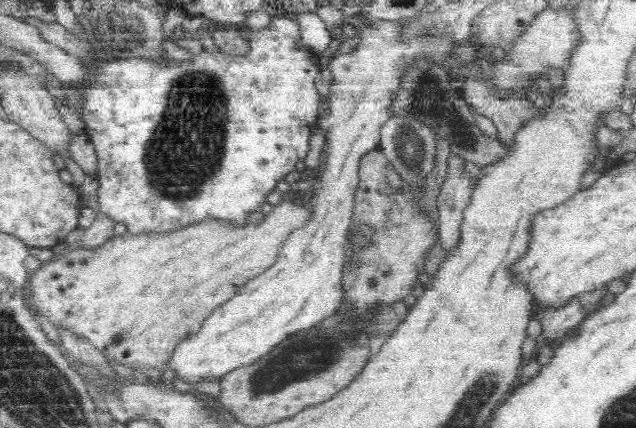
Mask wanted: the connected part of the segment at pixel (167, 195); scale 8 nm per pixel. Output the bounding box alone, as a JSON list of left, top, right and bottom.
[79,18,320,236]

